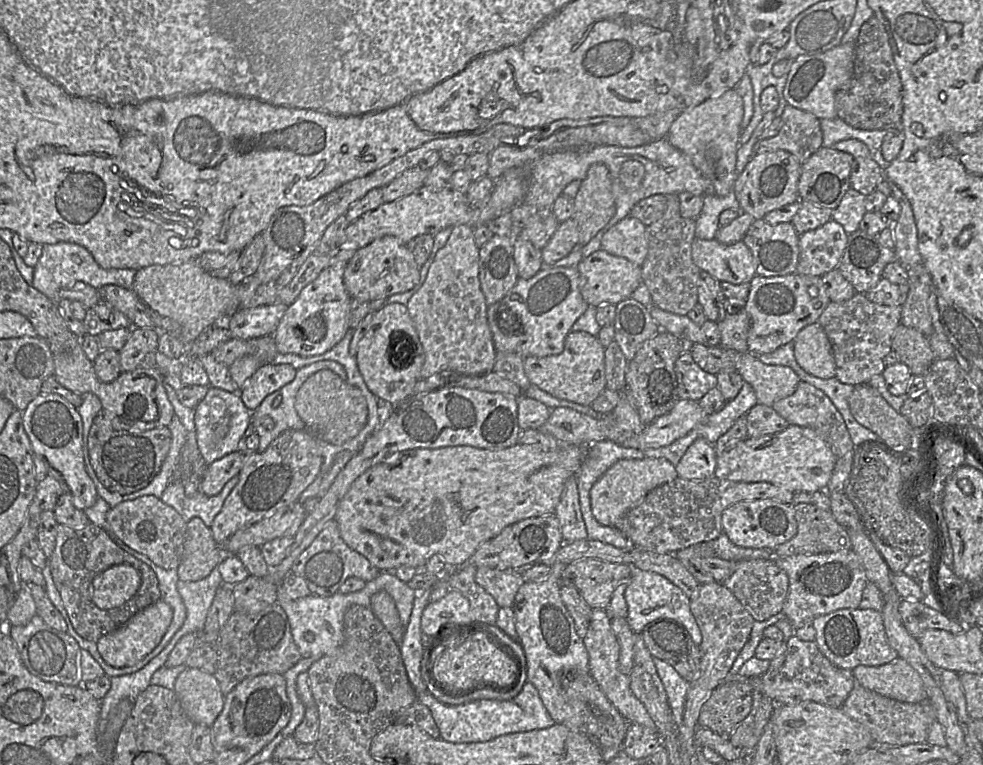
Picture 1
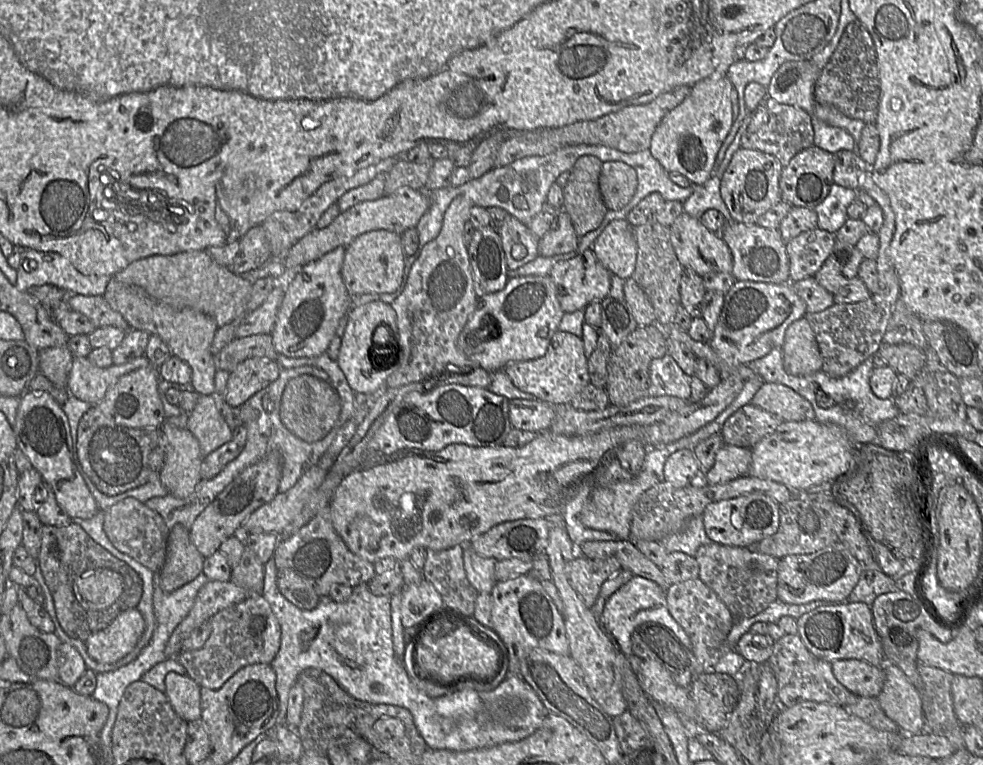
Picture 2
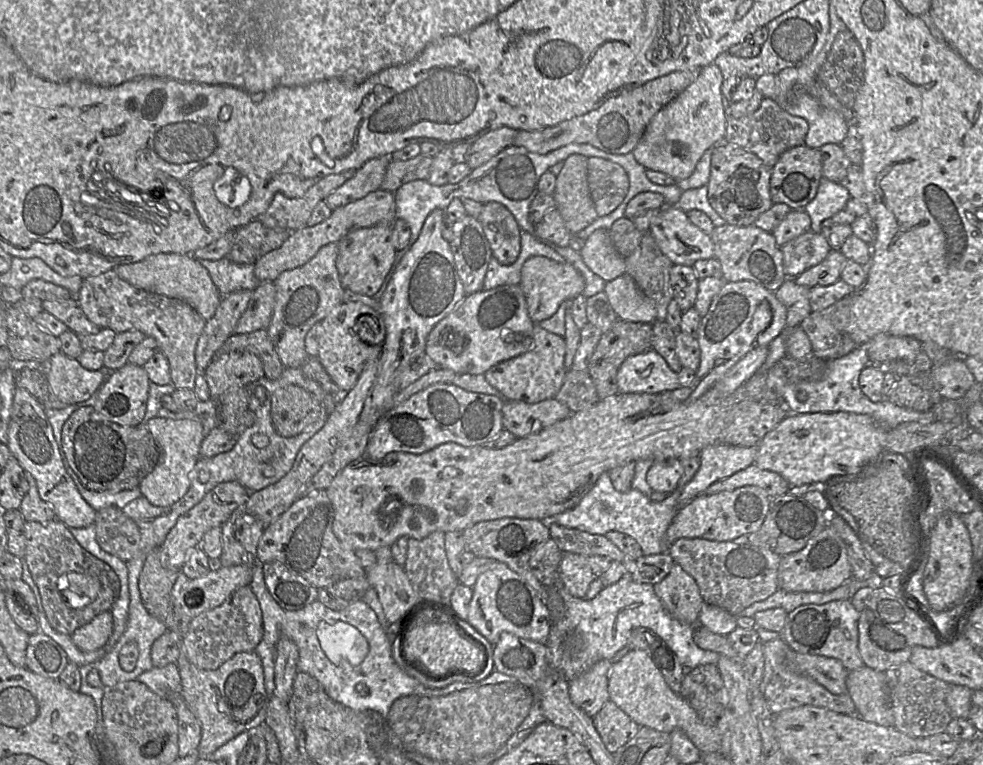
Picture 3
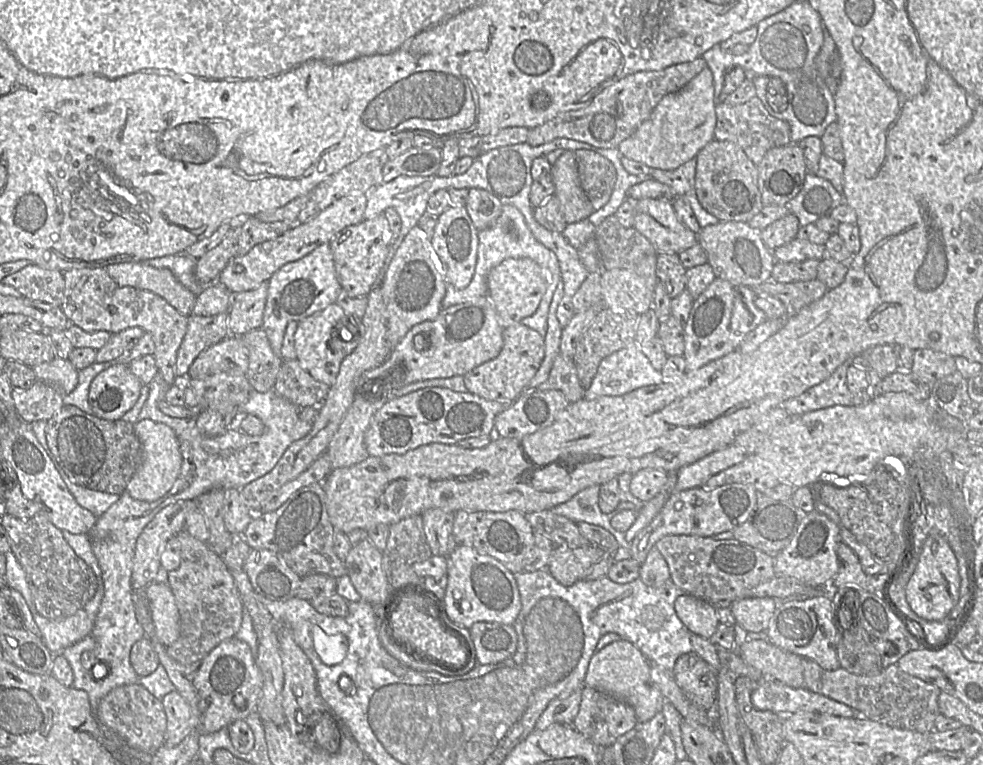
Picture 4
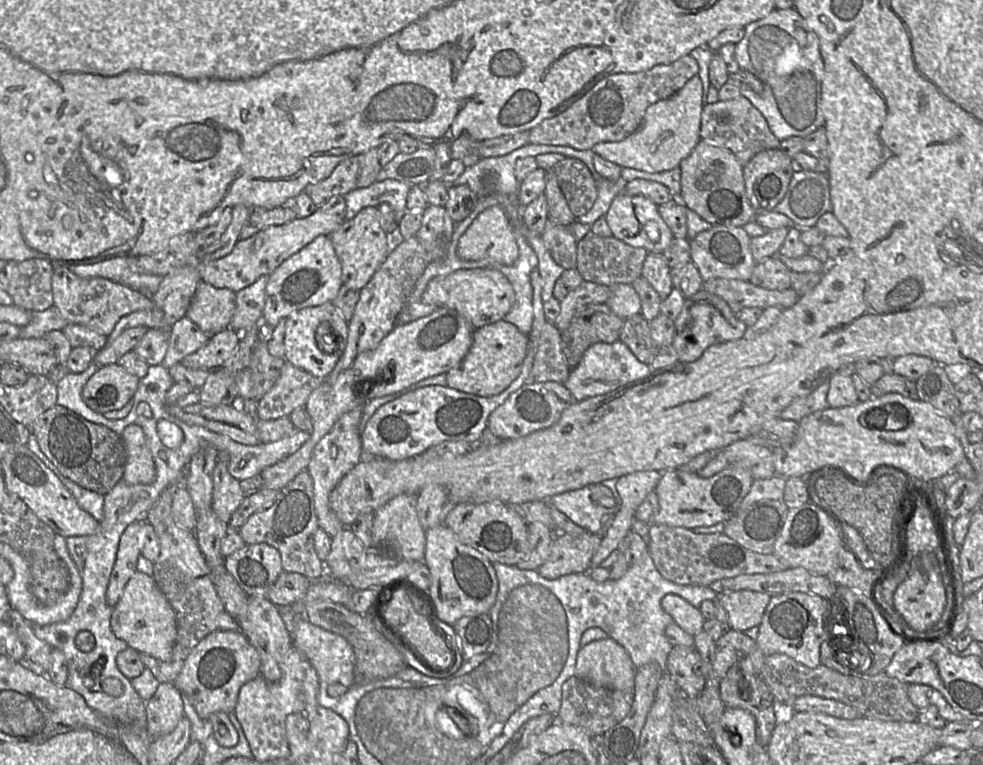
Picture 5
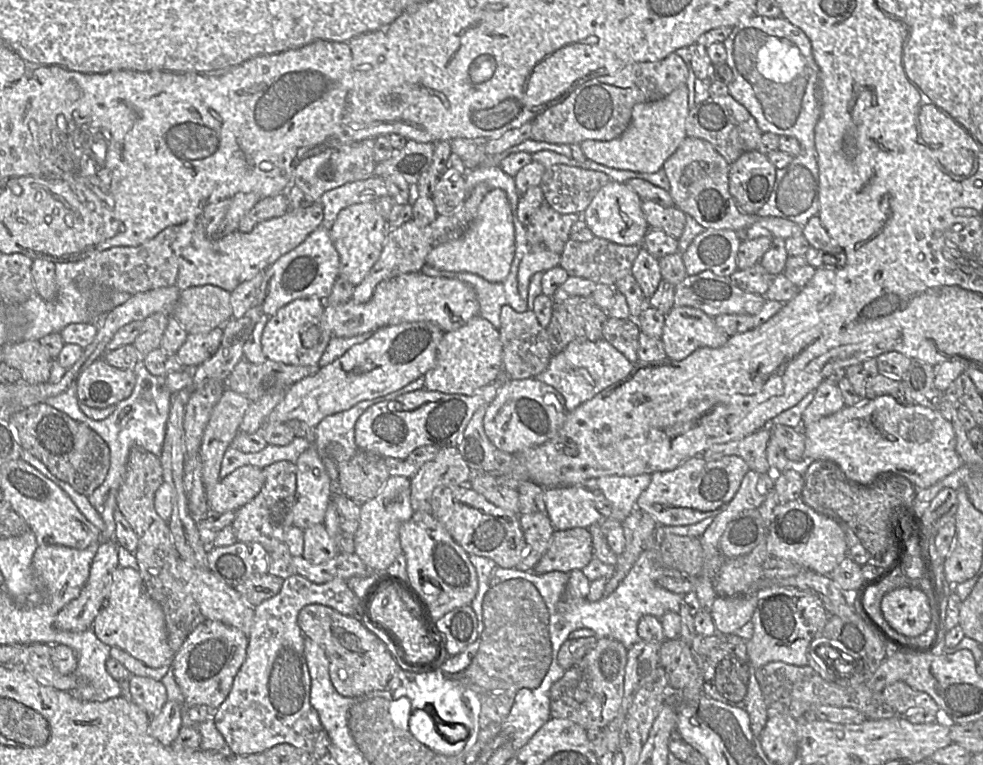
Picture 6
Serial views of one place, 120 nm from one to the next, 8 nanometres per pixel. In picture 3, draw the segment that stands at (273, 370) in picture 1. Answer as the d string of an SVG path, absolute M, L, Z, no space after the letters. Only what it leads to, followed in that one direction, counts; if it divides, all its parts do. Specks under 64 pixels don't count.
M249 351L216 356L203 372L215 400L232 387L248 386L264 377L261 359Z

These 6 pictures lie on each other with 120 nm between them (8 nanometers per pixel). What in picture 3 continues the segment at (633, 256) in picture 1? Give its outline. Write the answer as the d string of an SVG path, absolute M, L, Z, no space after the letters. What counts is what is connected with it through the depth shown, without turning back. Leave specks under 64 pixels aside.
M607 229L594 231L580 247L586 266L606 282L626 273L626 259L615 249Z

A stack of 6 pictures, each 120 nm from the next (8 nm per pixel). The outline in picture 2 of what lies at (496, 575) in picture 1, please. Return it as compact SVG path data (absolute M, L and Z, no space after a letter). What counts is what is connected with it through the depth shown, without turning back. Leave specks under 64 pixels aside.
M462 544L466 577L480 594L490 594L498 580L495 577L495 559L477 555L470 544Z

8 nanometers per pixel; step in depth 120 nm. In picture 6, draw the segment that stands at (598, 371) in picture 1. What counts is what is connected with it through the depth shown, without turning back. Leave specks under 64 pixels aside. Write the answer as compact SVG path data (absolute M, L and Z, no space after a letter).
M476 316L459 329L444 333L438 346L436 364L423 376L424 389L446 394L474 395L499 379L502 372L499 330L488 320Z

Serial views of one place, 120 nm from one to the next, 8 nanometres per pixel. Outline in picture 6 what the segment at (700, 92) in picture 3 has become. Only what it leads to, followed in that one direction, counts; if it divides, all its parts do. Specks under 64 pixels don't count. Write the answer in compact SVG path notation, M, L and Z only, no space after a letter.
M682 85L661 100L636 104L631 121L620 136L608 141L585 140L579 144L582 152L587 159L614 169L641 173L662 170L665 161L687 137L685 122L691 109L688 94L688 87Z

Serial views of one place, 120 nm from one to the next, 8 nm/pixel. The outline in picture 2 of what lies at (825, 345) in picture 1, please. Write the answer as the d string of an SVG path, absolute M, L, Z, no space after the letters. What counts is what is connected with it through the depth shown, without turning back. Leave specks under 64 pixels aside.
M805 317L794 321L785 333L782 346L785 370L807 376L822 370L822 357L815 334Z

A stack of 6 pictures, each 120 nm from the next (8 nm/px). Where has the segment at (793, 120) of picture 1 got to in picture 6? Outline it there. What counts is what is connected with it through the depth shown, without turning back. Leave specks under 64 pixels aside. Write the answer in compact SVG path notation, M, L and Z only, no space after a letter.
M730 95L709 97L694 105L686 118L685 130L687 136L709 142L729 164L744 153L756 151L763 134L750 112Z

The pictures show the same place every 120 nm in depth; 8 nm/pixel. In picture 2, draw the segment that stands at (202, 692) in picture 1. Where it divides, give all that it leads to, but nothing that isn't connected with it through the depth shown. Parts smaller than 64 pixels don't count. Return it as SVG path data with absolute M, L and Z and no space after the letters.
M170 672L165 677L165 694L175 712L186 722L201 720L201 686L187 674Z

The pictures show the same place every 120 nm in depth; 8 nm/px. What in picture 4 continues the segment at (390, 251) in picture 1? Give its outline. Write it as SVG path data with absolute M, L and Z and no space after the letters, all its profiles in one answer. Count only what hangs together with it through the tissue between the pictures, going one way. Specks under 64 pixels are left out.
M383 214L372 219L350 225L339 232L331 241L338 280L351 296L367 296L374 286L384 266L392 233Z

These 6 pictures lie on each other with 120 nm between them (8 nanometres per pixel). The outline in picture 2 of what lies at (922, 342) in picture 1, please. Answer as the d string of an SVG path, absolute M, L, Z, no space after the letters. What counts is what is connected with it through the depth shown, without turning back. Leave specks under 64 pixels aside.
M881 343L878 353L886 361L887 366L911 380L920 373L926 362L924 350L908 343Z

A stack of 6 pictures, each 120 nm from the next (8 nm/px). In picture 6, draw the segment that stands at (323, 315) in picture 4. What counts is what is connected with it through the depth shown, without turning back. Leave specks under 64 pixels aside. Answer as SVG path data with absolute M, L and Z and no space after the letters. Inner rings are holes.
M317 297L296 299L281 307L274 315L269 316L261 334L261 348L268 360L289 365L313 366L319 360L332 338L328 325L322 320L325 302ZM311 326L318 326L320 340L312 348L306 348L301 341L301 334Z

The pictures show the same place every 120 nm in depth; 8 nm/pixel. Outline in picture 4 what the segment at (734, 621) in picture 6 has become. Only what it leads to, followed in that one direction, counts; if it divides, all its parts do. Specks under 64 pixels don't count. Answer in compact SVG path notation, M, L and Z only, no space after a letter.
M745 597L734 601L730 609L747 632L761 632L767 630L778 601L772 597Z

